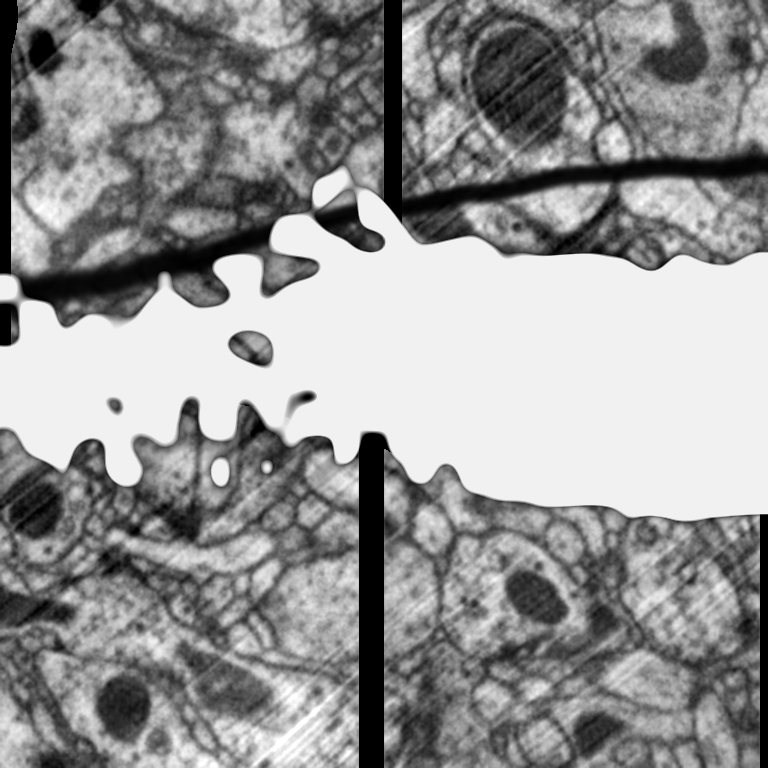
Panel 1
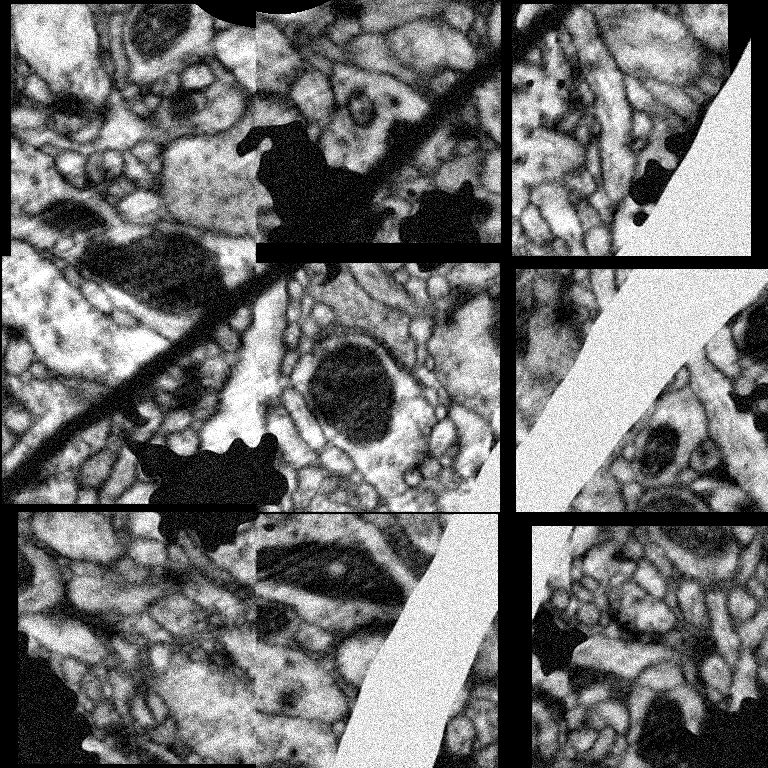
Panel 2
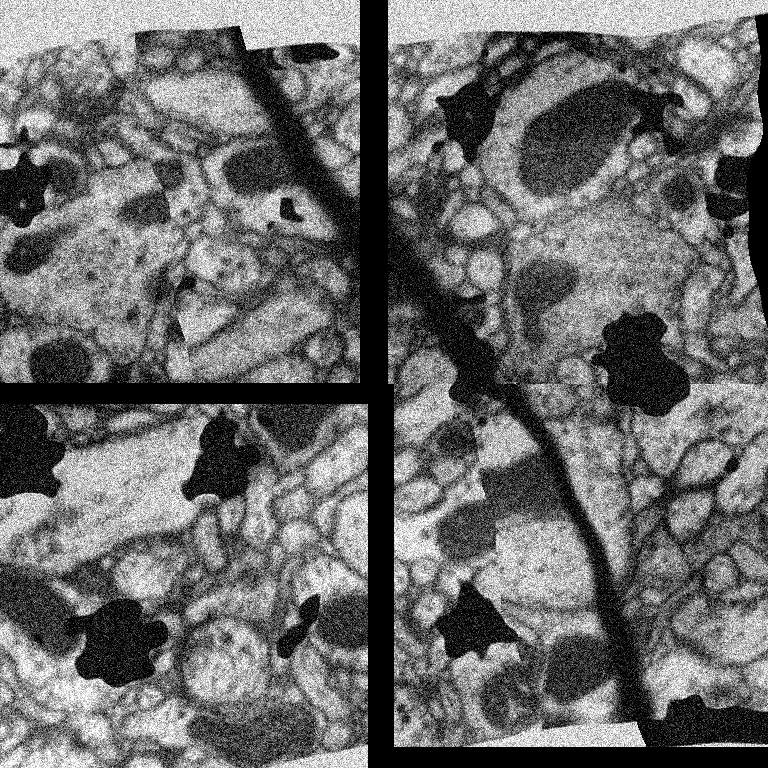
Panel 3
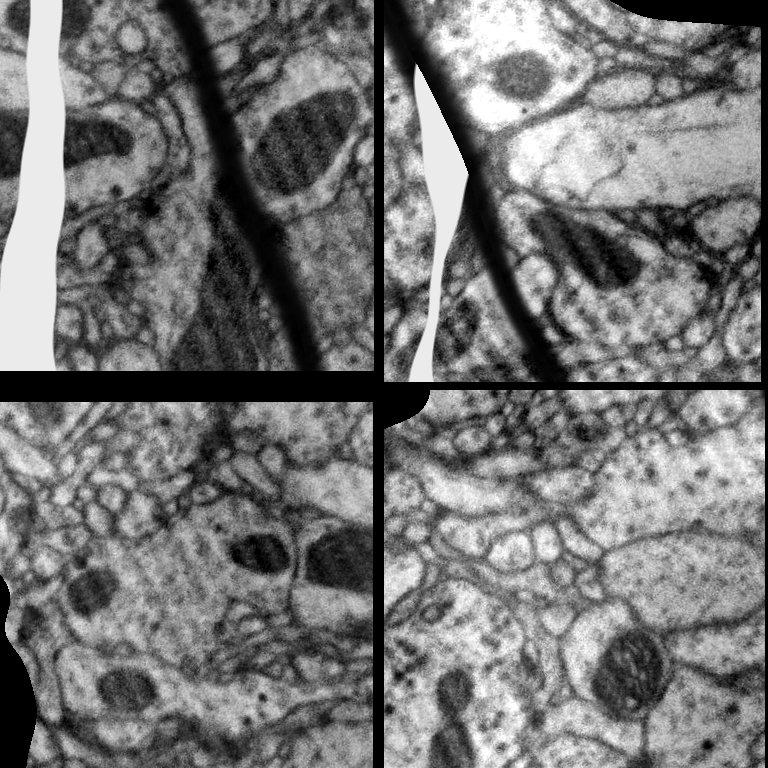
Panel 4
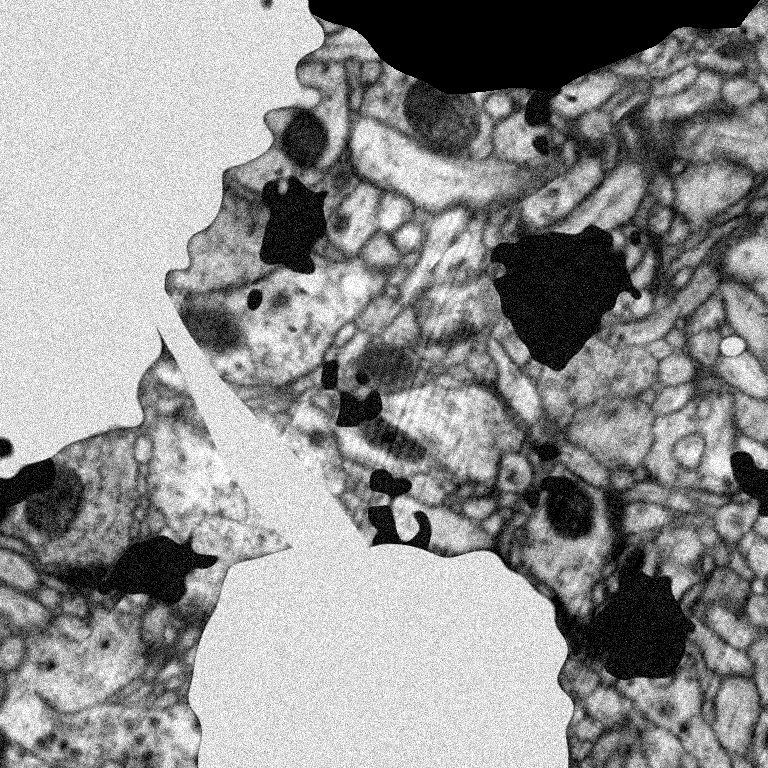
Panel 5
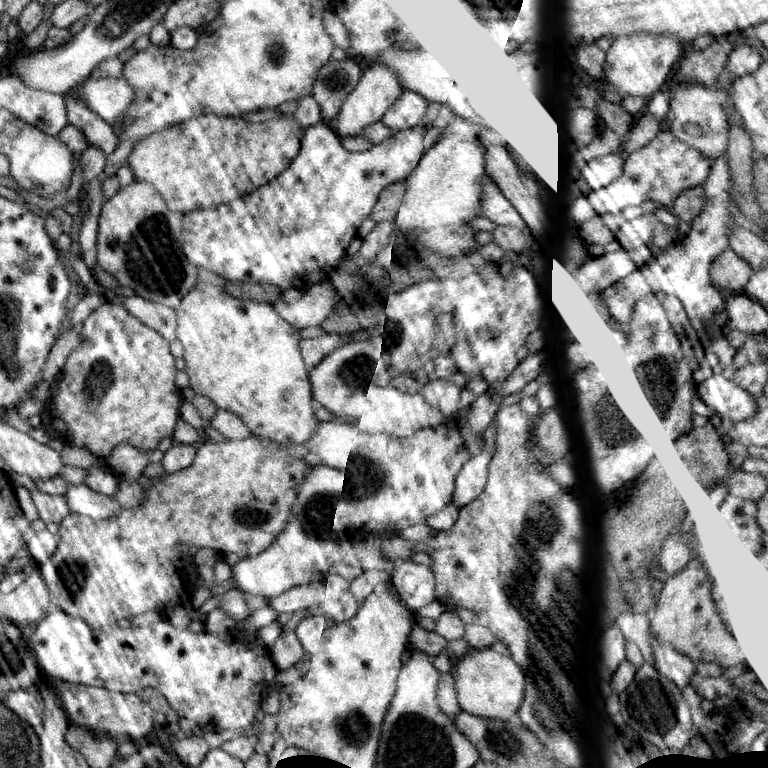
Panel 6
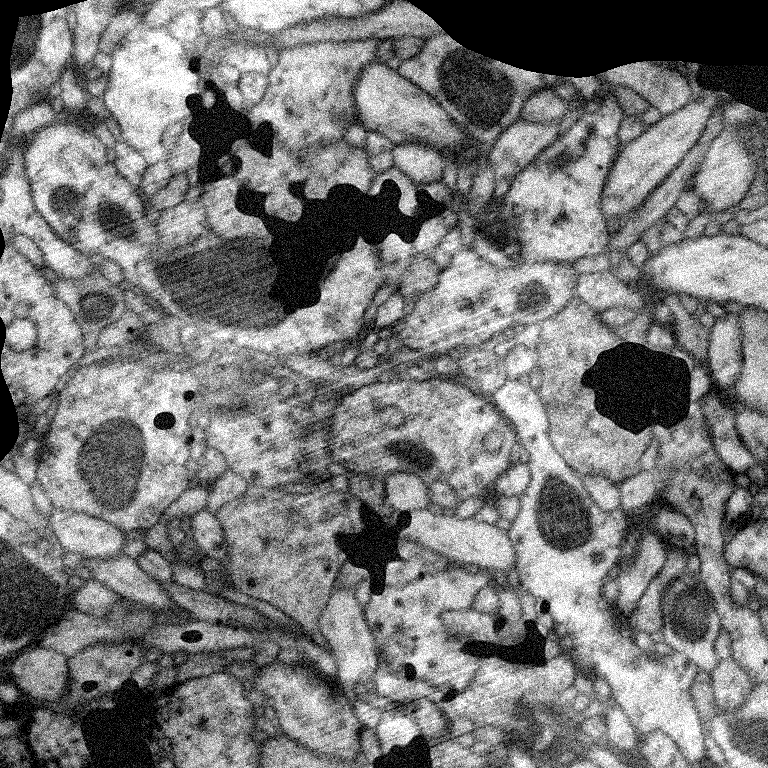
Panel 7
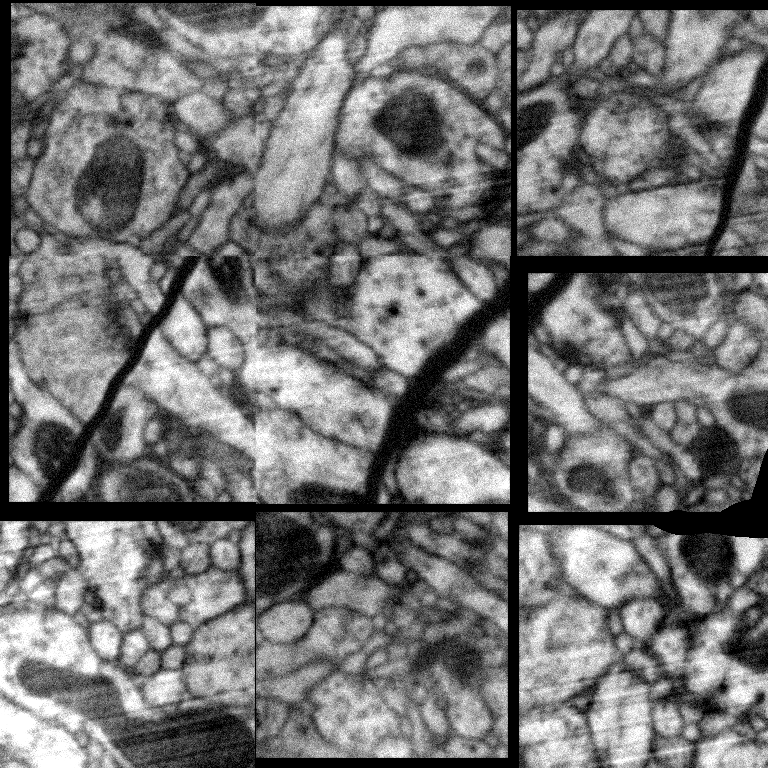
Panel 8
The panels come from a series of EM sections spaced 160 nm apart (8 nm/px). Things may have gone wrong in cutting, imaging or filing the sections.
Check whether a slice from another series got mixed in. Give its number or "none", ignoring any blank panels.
none

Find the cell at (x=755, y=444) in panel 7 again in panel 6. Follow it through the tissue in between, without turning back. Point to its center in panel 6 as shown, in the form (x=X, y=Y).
(x=732, y=273)

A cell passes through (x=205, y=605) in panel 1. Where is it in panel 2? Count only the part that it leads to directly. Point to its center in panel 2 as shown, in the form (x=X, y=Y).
(x=105, y=166)

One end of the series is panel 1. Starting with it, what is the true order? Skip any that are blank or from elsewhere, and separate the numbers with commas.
1, 2, 8, 7, 5, 6, 4, 3

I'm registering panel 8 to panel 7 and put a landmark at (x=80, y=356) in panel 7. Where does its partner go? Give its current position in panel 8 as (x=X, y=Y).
(x=72, y=64)

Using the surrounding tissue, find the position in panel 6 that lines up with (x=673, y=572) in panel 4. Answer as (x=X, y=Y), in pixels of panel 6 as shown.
(x=186, y=165)

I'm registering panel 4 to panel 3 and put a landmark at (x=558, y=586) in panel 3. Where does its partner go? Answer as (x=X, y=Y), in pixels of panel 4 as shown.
(x=686, y=614)

